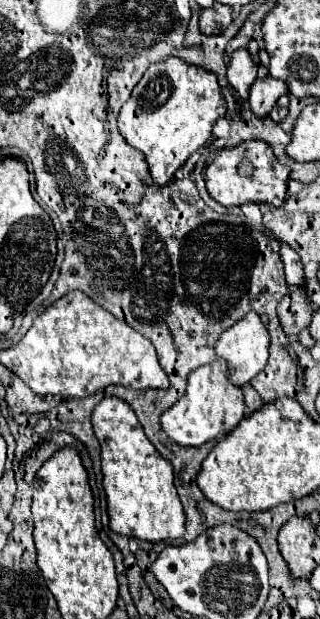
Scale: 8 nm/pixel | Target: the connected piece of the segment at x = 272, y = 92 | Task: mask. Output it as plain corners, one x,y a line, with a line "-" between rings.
265,77
265,79
257,79
251,85
249,91
249,105
251,111
257,117
267,117
271,107
277,103
277,99
281,95
287,93
287,85
281,79
273,79
273,77

